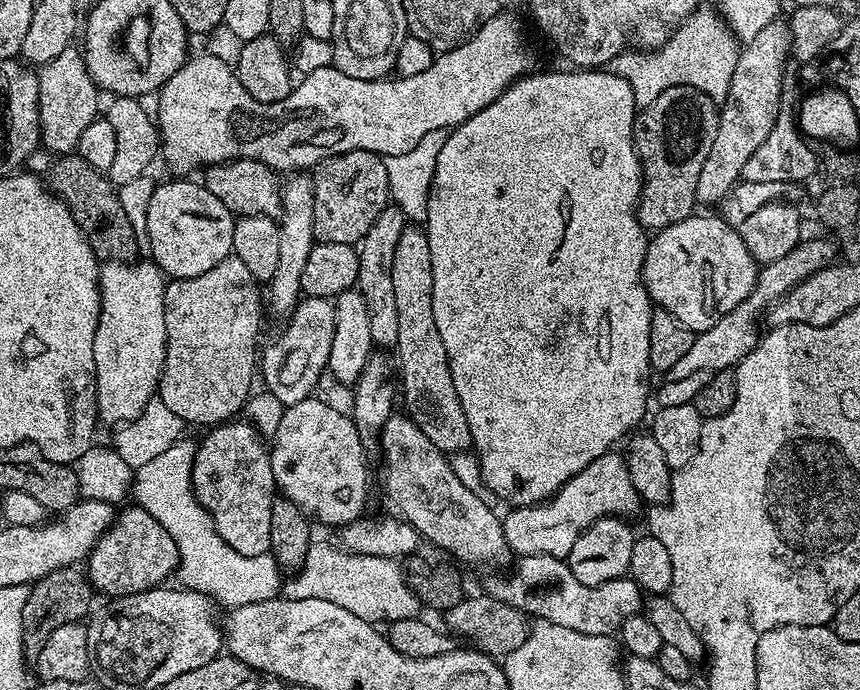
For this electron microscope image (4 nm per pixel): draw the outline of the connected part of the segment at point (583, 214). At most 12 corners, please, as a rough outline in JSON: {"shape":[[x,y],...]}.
{"shape":[[630,82],[445,135],[434,326],[483,487],[544,503],[650,404]]}

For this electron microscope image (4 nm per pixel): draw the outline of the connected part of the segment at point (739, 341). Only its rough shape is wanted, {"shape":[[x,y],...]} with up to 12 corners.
{"shape":[[803,239],[763,265],[752,292],[697,332],[671,379],[735,369],[758,339],[756,319],[833,263]]}

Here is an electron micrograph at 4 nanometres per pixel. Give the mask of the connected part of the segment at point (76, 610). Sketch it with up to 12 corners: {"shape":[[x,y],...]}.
{"shape":[[76,566],[28,588],[25,657],[34,662],[58,626],[89,615],[94,589]]}

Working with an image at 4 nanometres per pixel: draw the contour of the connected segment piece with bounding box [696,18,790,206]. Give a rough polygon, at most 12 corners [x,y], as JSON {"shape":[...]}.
{"shape":[[788,26],[742,44],[697,205],[740,183],[782,107]]}

